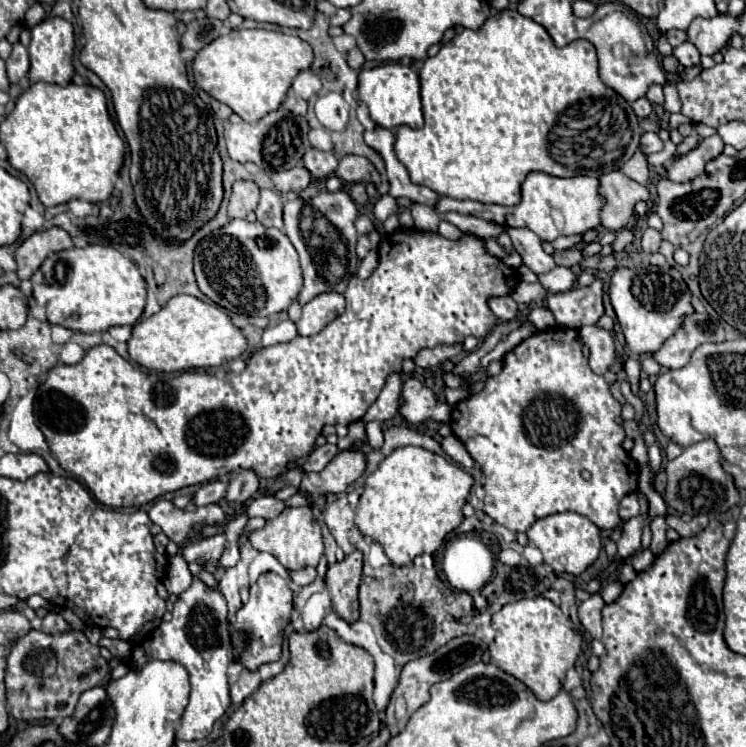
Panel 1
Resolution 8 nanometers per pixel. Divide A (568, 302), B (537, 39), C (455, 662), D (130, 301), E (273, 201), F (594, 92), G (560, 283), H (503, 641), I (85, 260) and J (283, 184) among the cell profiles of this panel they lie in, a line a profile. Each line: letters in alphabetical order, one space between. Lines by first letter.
A
B F
C
D I
E
G
H
J

